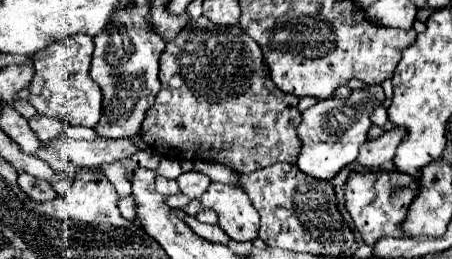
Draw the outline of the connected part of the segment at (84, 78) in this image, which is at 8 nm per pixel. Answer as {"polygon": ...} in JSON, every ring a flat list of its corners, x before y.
{"polygon":[[76,34,54,42,52,46,34,54,34,80,30,82,28,102,38,110,38,114,58,118,66,126,88,126,94,128,102,114,102,90,90,78,90,58,94,52,94,42,88,34]]}

